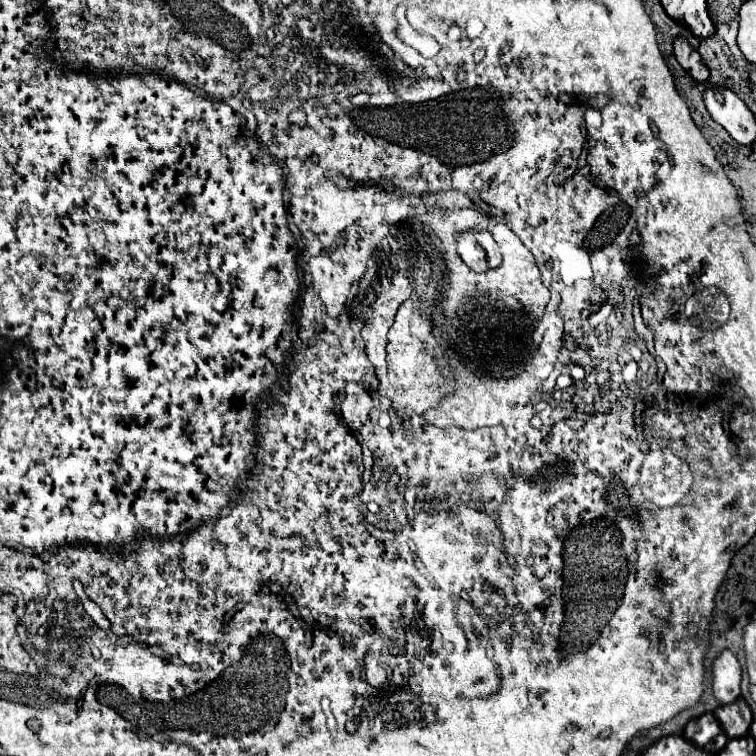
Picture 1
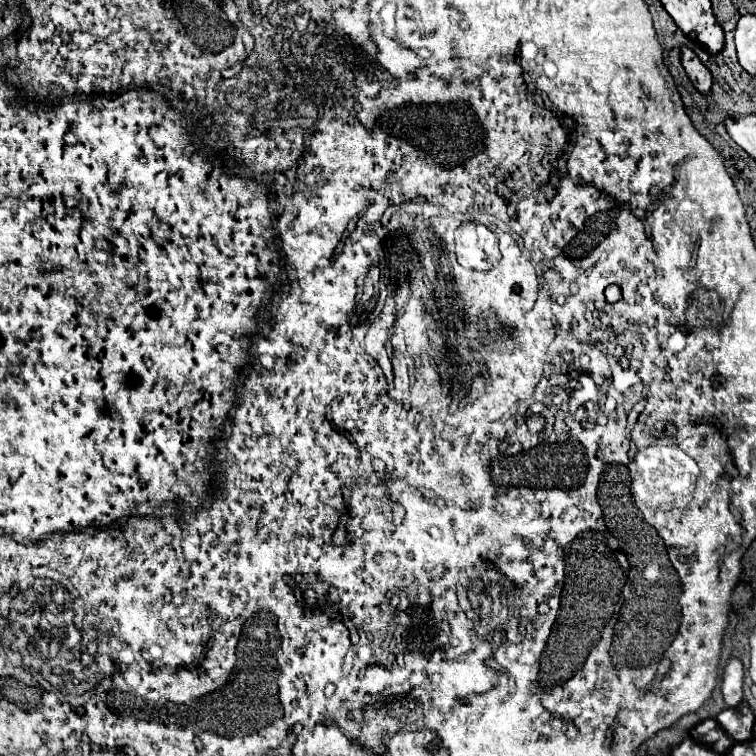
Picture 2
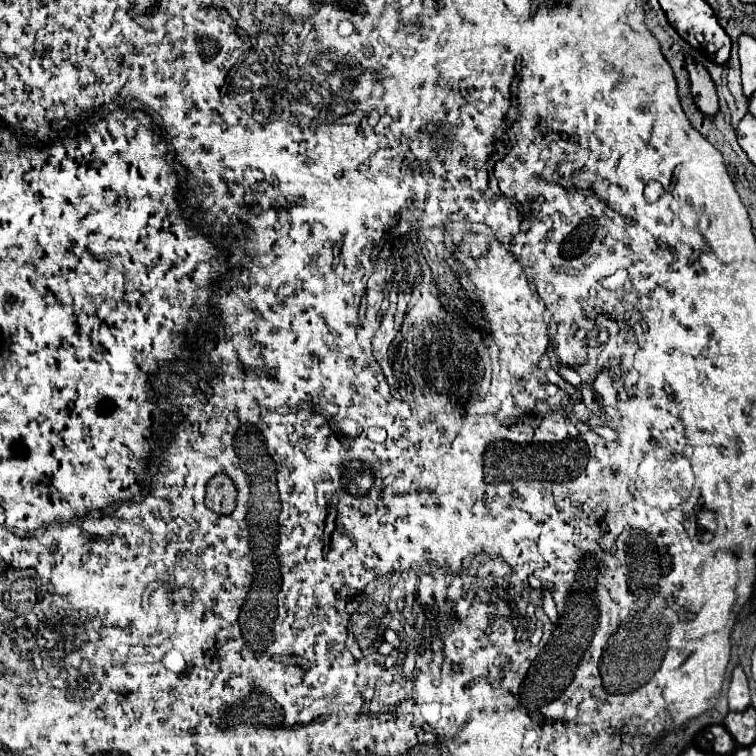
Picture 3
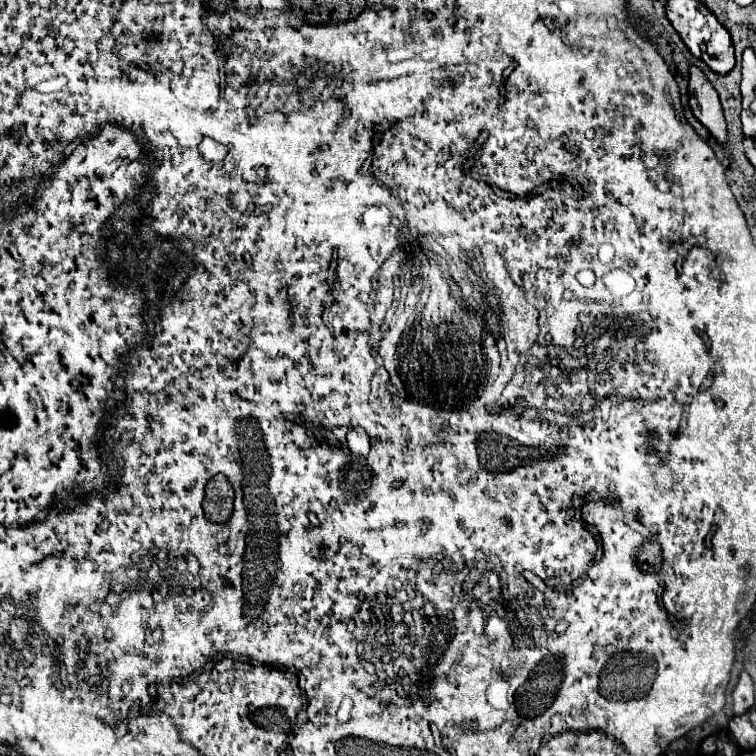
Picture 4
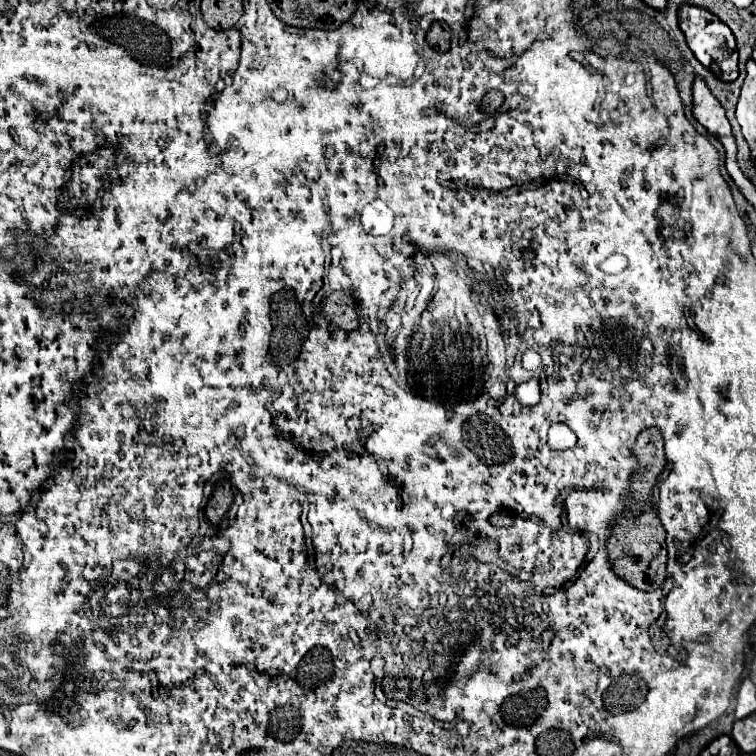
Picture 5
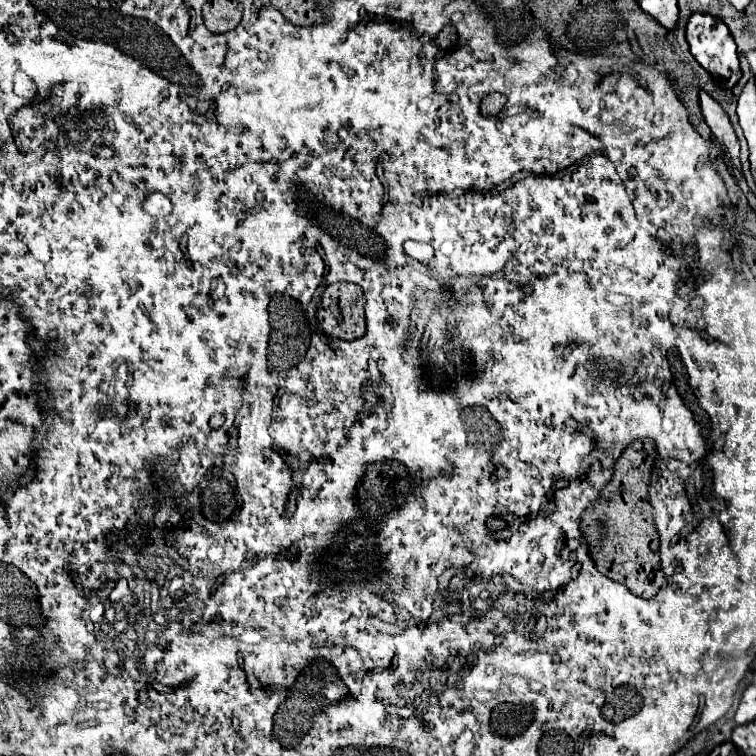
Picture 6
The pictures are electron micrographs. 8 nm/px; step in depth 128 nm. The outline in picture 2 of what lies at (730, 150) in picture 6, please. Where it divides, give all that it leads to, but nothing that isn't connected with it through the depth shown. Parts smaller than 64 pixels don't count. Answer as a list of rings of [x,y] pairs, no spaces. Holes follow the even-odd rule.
[[[682,46],[682,66],[690,78],[690,82],[694,84],[694,88],[702,94],[708,94],[710,92],[710,86],[712,86],[712,76],[708,72],[708,68],[700,62],[700,58],[686,46]]]

